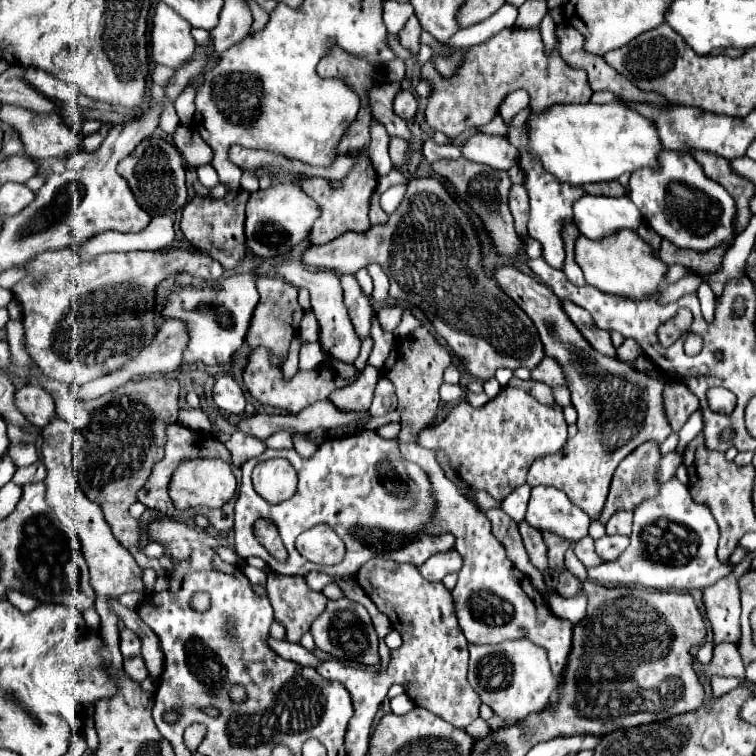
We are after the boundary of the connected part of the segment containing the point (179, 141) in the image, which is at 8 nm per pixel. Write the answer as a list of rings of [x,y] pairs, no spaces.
[[[179,125],[177,131],[173,133],[173,143],[179,149],[179,153],[183,155],[185,163],[189,167],[199,167],[199,165],[207,165],[211,163],[211,149],[209,145],[199,137],[199,133],[195,129],[189,129],[185,125]]]

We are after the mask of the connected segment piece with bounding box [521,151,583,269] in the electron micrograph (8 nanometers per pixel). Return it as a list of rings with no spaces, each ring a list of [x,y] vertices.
[[[521,153],[521,165],[527,173],[525,187],[529,191],[529,201],[531,201],[531,219],[529,219],[529,237],[537,239],[543,247],[543,259],[555,267],[561,269],[565,261],[565,249],[561,241],[561,221],[563,219],[573,219],[573,201],[577,201],[583,195],[581,187],[573,187],[569,183],[559,183],[551,173],[541,169],[541,163],[535,159],[527,159],[527,153]]]

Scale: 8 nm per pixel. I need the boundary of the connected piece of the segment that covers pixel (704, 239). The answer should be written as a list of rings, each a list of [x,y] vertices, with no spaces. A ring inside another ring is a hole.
[[[661,151],[659,153],[659,169],[637,169],[629,179],[629,199],[637,205],[647,225],[659,233],[663,239],[669,239],[677,247],[693,249],[693,251],[709,251],[717,245],[731,245],[737,237],[735,233],[735,201],[733,197],[713,179],[705,177],[701,165],[693,159],[691,153],[685,151]]]

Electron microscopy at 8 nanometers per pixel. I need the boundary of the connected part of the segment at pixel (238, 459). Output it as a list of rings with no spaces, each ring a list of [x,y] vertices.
[[[235,431],[229,441],[225,443],[225,447],[231,451],[235,467],[241,467],[247,459],[257,457],[257,455],[261,455],[265,451],[265,443],[263,441],[259,441],[255,437],[246,436],[241,431]]]

